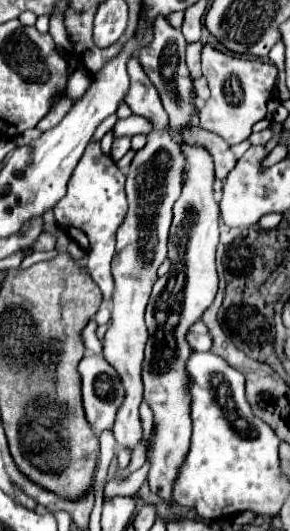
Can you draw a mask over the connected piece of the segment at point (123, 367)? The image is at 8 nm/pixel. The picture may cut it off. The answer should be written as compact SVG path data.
M130 58L128 62L130 74L130 90L126 94L126 104L132 114L146 118L152 122L150 134L146 134L146 146L140 148L130 164L130 172L126 178L126 196L128 196L128 214L124 224L118 228L116 256L112 260L112 276L114 276L114 294L112 294L112 318L110 328L104 336L104 358L118 370L122 376L122 384L126 388L126 400L118 410L114 424L114 438L122 448L128 448L132 454L128 472L138 470L146 462L146 440L142 440L142 422L138 416L138 406L142 402L142 360L144 346L148 340L148 330L144 324L144 308L150 296L154 282L158 280L156 270L166 258L166 242L168 228L172 222L172 204L180 196L182 190L182 170L184 156L178 144L168 134L168 118L154 90L152 82L146 78L140 62Z

